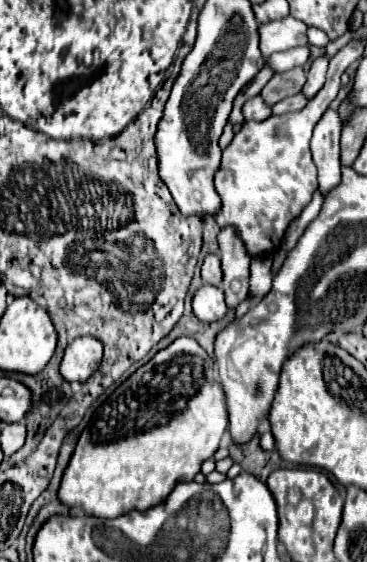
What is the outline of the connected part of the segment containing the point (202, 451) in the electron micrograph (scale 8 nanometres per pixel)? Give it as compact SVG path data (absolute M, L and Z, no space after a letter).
M178 337L174 343L170 343L166 349L158 351L146 365L142 365L136 373L132 373L98 409L96 413L92 415L90 423L84 427L80 439L78 439L78 445L70 457L70 463L64 471L64 477L62 477L62 483L60 483L60 489L58 489L58 499L62 505L66 505L68 509L82 509L84 515L92 515L92 517L100 517L100 519L114 519L114 517L120 517L124 513L130 513L130 511L146 511L146 509L152 509L154 505L160 505L168 495L170 491L176 487L176 483L180 481L192 481L194 475L200 471L200 465L202 461L210 459L218 445L220 445L220 439L222 435L226 433L228 429L228 413L226 413L226 403L224 403L224 391L220 387L220 383L216 381L214 377L214 363L212 359L208 357L208 353L196 343L196 339L192 337Z

